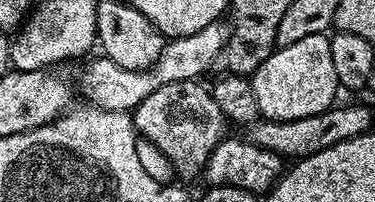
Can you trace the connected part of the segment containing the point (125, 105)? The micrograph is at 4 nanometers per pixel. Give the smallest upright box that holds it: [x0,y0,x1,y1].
[89,19,231,113]

